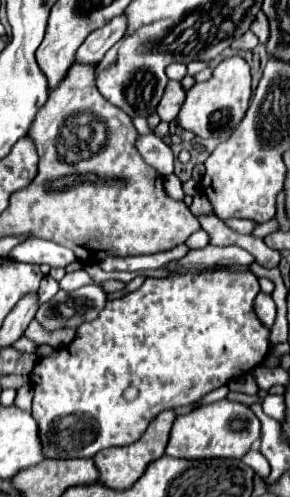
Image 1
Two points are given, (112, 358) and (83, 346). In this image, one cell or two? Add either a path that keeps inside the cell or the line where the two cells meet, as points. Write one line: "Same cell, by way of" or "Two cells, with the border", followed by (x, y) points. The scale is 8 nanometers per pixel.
Same cell, by way of (97, 355)

